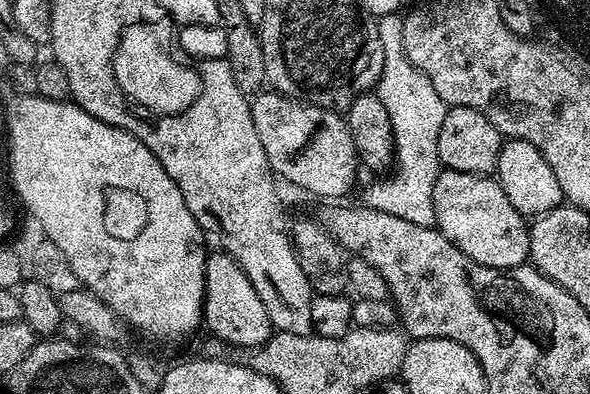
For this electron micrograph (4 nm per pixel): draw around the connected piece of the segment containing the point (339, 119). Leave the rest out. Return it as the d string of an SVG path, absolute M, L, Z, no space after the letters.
M262 90L250 100L252 122L256 122L256 134L260 134L260 143L264 145L264 154L268 154L270 168L279 177L291 180L298 188L311 192L314 196L342 196L354 184L358 176L360 161L354 149L352 134L345 119L337 112L326 108L306 104L303 100L294 100L273 90Z

